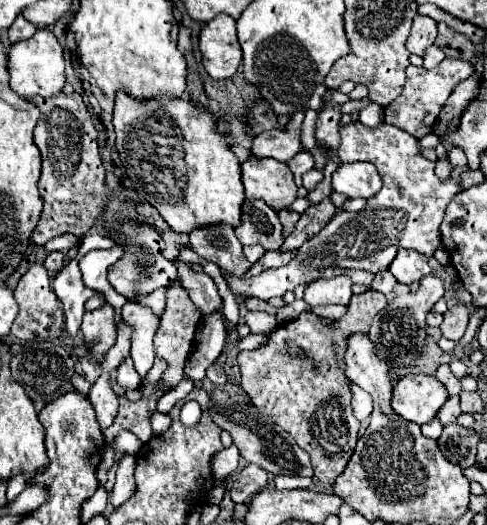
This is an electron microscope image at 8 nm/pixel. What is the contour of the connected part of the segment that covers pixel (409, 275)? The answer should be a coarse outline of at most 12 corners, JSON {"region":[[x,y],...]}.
{"region":[[413,249],[397,251],[389,271],[411,285],[431,273],[427,257]]}

